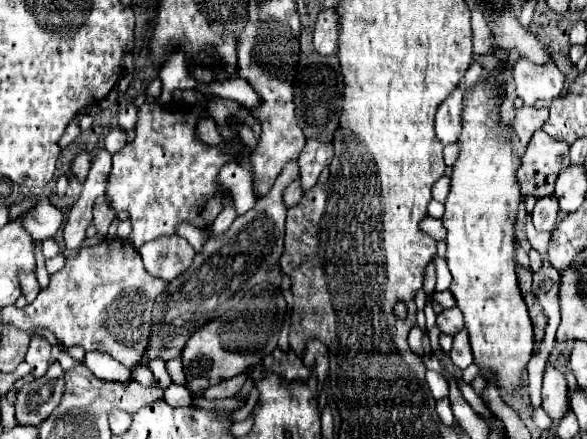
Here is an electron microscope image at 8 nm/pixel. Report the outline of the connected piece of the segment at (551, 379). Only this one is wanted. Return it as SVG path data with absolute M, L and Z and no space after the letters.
M549 362L543 372L543 410L553 418L561 420L567 412L567 384L565 376Z

